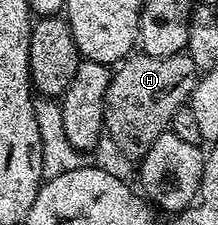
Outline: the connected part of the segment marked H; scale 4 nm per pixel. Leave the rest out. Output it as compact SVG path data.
M133 53L123 60L113 70L110 89L106 89L104 102L104 129L107 138L128 159L139 161L145 153L158 141L158 137L169 130L173 113L179 107L185 106L192 98L192 91L198 80L198 69L192 58L186 53L171 55L170 57L150 57L143 53Z

